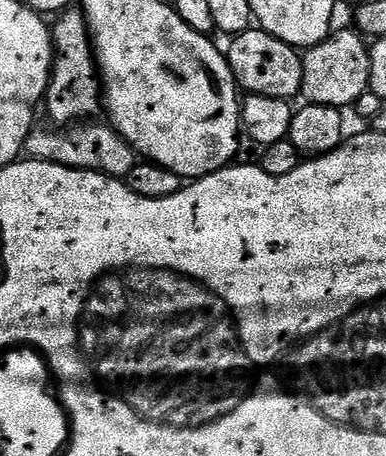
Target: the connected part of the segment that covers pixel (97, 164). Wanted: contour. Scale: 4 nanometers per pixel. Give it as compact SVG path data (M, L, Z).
M84 121L67 129L37 126L28 134L23 154L27 158L37 159L43 163L76 167L79 171L98 171L101 175L110 175L113 179L122 181L138 161L136 151L111 125L96 122L100 121Z

